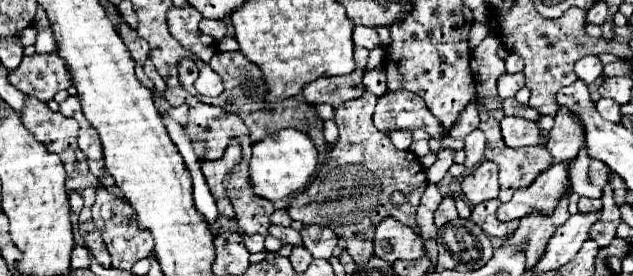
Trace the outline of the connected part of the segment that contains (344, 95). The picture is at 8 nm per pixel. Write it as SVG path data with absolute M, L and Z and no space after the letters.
M356 48L354 50L354 60L356 60L354 72L350 72L346 76L318 78L318 80L304 86L302 96L306 98L308 104L330 104L334 108L338 108L342 102L360 98L364 92L362 90L362 76L364 76L366 58L368 58L368 50Z

